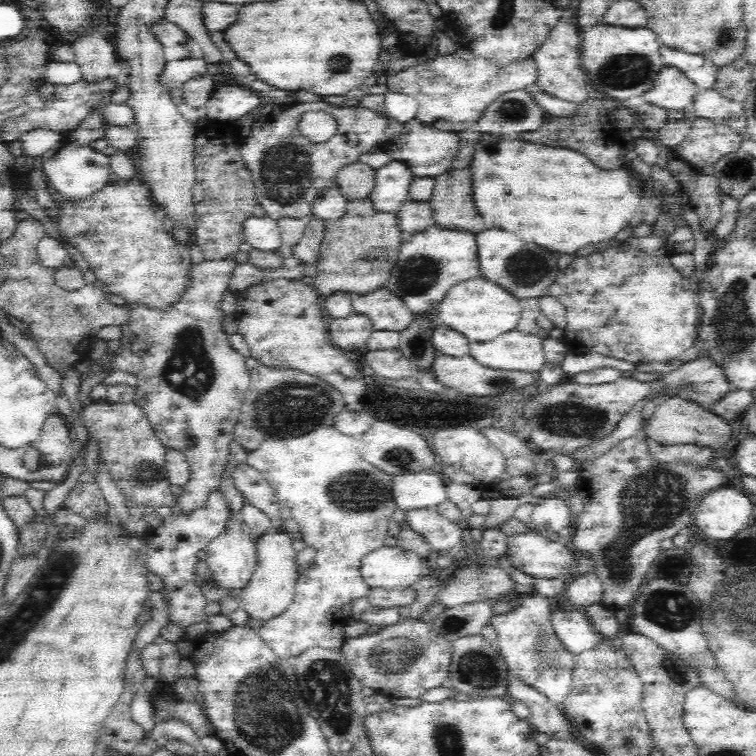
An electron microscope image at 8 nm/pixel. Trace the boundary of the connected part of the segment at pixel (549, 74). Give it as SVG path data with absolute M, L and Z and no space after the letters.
M574 22L558 24L533 54L536 56L538 67L535 88L555 99L567 100L578 105L595 94L586 73L581 68L580 46L581 30Z

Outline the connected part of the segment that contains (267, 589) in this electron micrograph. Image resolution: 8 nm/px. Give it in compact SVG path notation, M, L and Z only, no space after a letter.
M269 530L265 538L258 539L257 565L244 588L236 592L239 606L246 611L252 623L260 626L280 616L292 604L295 584L299 577L297 552L292 548L292 535Z

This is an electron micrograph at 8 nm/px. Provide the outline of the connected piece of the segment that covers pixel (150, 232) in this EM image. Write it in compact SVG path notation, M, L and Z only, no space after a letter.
M136 178L120 179L88 198L77 201L63 200L56 203L56 206L62 210L55 219L63 236L81 251L95 273L98 284L105 283L109 286L108 292L118 294L131 305L142 305L154 311L168 311L170 307L176 307L188 291L193 280L194 264L199 259L198 250L190 248L188 242L176 242L174 234L168 232L162 221L154 217L156 204L148 184L139 182Z

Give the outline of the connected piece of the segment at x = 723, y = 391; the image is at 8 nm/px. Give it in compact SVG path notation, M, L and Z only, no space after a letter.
M700 356L688 363L676 365L660 380L671 385L691 385L688 392L675 392L682 397L692 397L709 410L712 404L721 400L734 389L726 369L714 362L710 356Z

